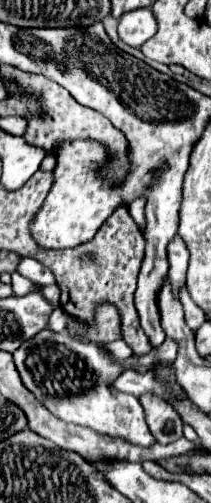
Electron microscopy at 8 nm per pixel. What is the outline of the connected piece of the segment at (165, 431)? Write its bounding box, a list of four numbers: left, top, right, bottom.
[140,394,182,444]

